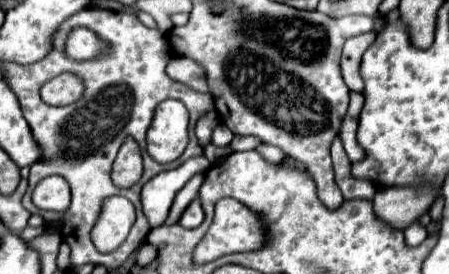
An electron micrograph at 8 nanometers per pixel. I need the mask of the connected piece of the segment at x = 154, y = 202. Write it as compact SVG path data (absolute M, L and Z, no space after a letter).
M204 155L191 158L175 170L157 174L143 186L141 202L143 202L143 212L145 212L151 228L157 228L167 220L173 198L181 190L181 186L195 174L209 170L210 166L210 162L207 162Z

